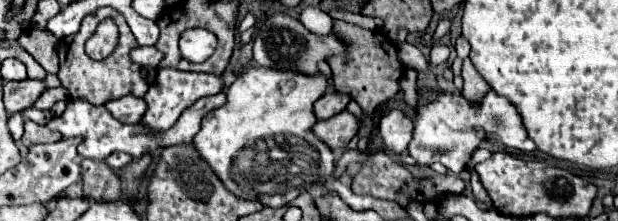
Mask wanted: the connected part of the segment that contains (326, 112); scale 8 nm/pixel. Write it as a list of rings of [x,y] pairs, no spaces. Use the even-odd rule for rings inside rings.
[[[326,92],[322,98],[318,98],[318,102],[314,102],[314,116],[318,120],[328,120],[330,116],[336,116],[338,112],[342,112],[348,102],[350,102],[350,96],[346,94]]]

